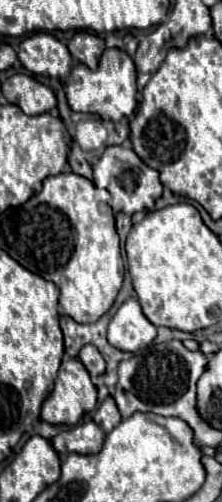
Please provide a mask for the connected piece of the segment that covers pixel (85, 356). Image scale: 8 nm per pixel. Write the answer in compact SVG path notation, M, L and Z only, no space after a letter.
M83 345L77 357L79 357L79 361L85 365L85 369L89 371L91 377L97 377L97 375L101 375L101 373L105 371L105 361L103 361L101 353L97 351L97 347L93 347L93 345Z

